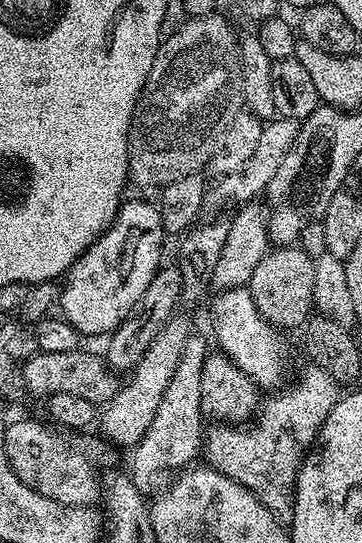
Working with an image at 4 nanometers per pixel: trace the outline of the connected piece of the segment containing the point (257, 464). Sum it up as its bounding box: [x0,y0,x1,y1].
[203,366,341,521]

